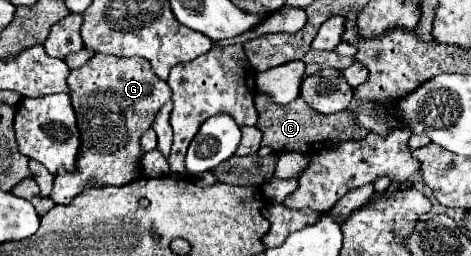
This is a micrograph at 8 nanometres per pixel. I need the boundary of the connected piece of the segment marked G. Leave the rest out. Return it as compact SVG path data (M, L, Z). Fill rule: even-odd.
M94 54L82 68L70 70L68 86L82 136L82 156L78 172L58 172L50 192L56 204L70 204L90 178L98 186L124 186L132 182L138 176L136 162L142 154L140 136L152 126L156 112L172 98L170 86L154 76L146 58Z

